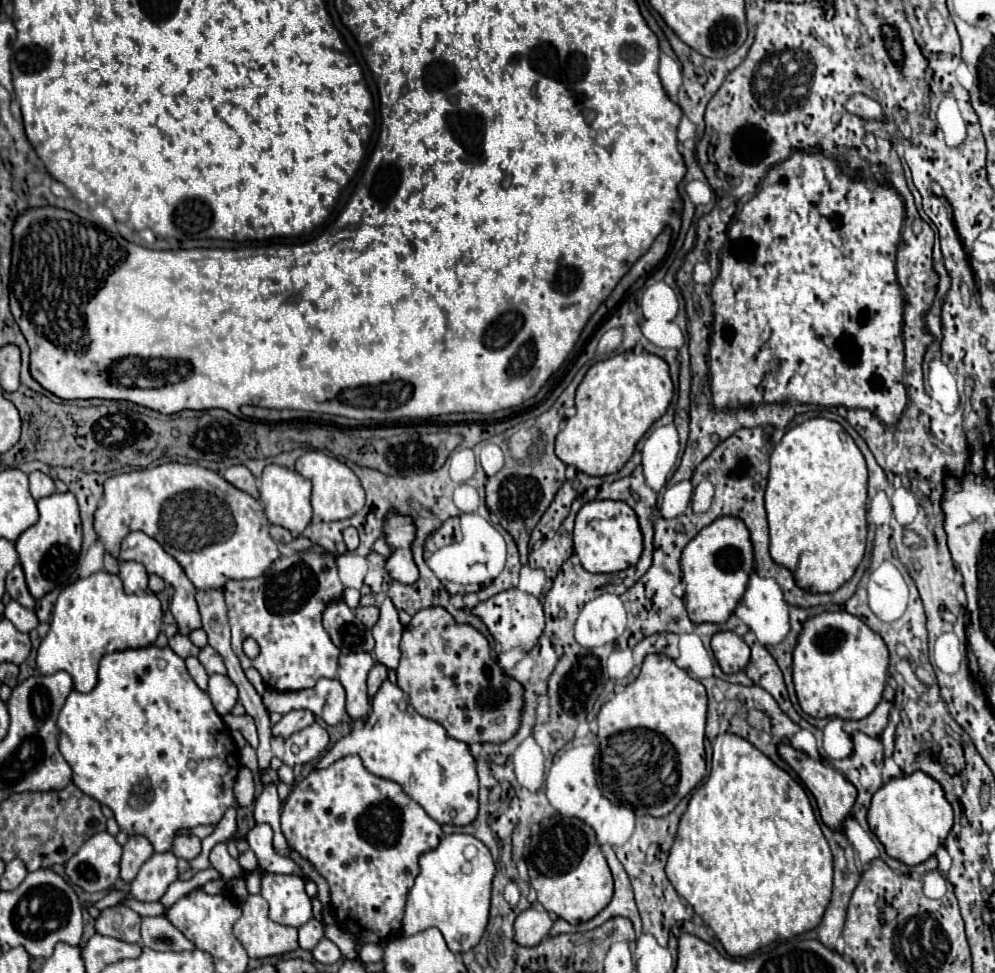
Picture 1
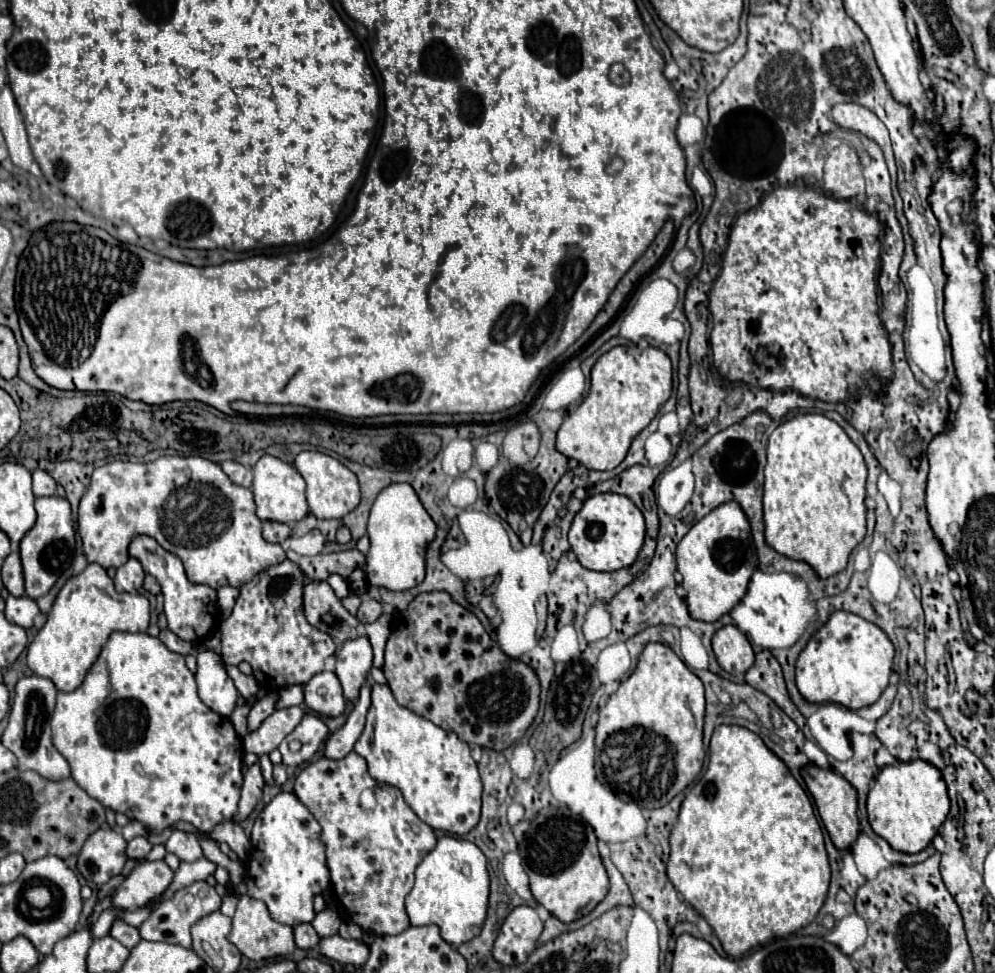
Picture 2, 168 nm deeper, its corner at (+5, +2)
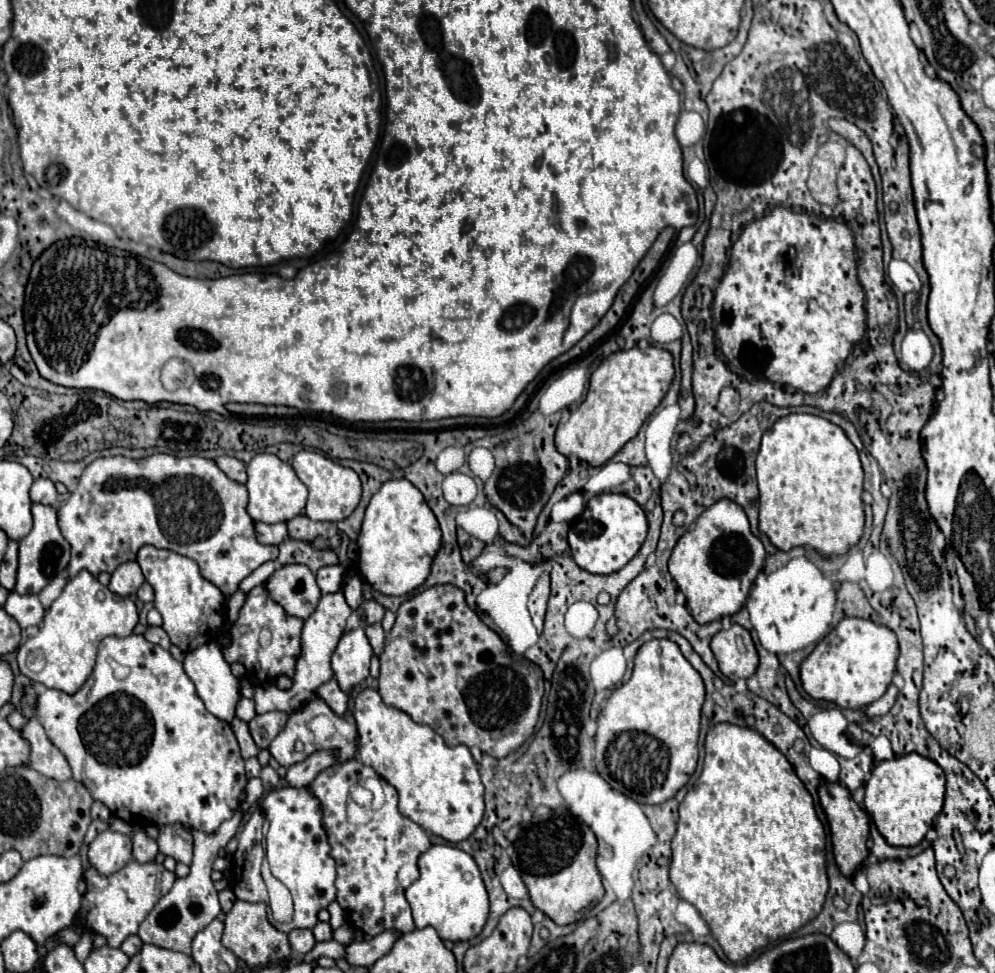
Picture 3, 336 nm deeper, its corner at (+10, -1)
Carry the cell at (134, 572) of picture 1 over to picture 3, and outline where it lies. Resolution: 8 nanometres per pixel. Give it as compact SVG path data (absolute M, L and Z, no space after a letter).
M126 562L118 566L116 572L112 574L108 590L120 596L128 596L128 594L134 594L142 586L142 582L144 582L144 574L138 562Z

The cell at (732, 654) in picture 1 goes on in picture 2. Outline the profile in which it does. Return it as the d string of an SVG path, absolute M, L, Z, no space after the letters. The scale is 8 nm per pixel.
M725 625L713 635L713 651L719 665L731 675L743 675L755 661L747 635L735 625Z

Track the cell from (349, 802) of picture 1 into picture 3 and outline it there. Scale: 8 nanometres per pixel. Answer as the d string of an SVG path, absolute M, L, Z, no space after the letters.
M350 758L342 764L334 764L332 768L322 770L310 782L308 790L320 800L324 814L322 826L332 846L330 856L334 858L338 872L336 900L346 910L350 924L368 936L378 936L386 930L404 934L414 930L414 920L404 898L404 890L418 878L416 860L430 848L430 840L416 822L400 814L398 794L388 784L384 784L386 802L374 812L368 824L356 826L346 820L346 798L352 796L354 790L358 790L358 784L370 776L376 776L370 766L362 764L358 758Z

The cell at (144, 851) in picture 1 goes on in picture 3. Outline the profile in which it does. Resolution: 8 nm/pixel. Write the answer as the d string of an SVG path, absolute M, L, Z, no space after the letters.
M138 826L134 828L132 832L132 854L134 854L134 860L138 862L152 862L158 854L158 846L154 840L150 840Z

